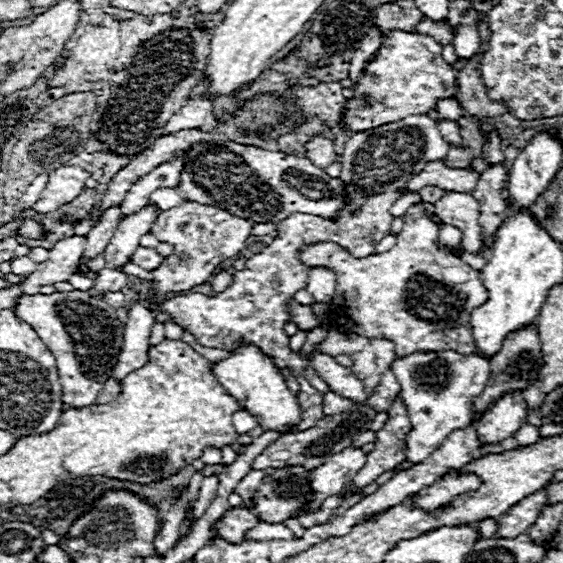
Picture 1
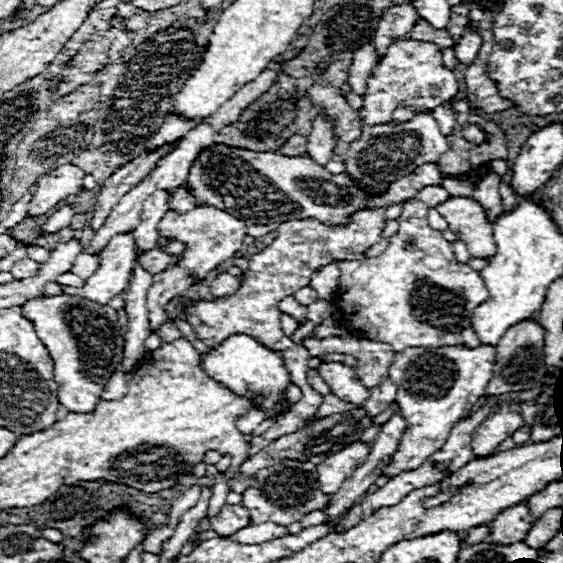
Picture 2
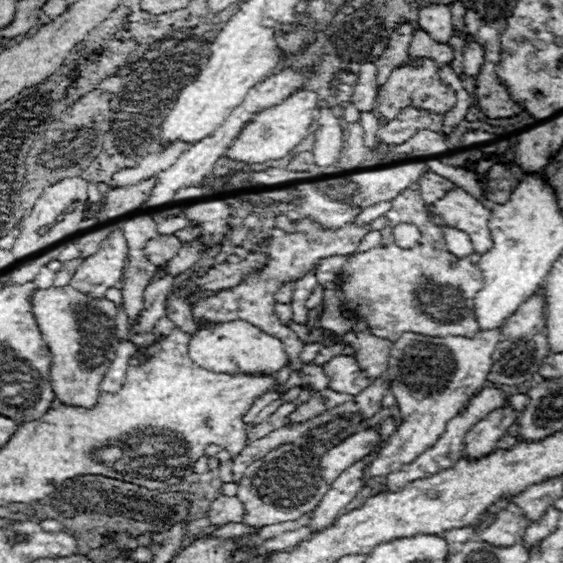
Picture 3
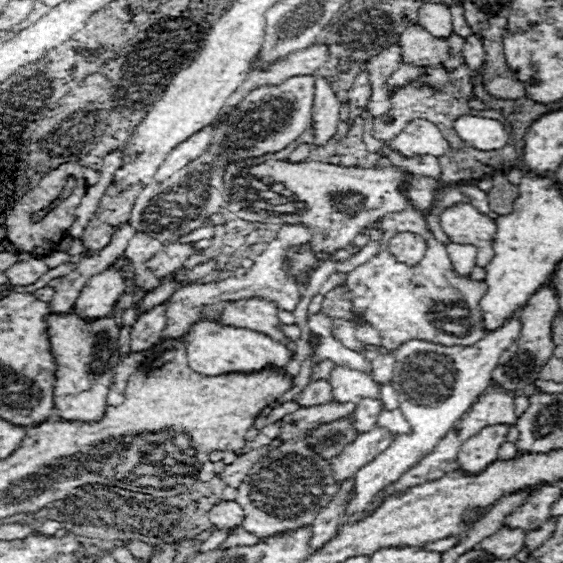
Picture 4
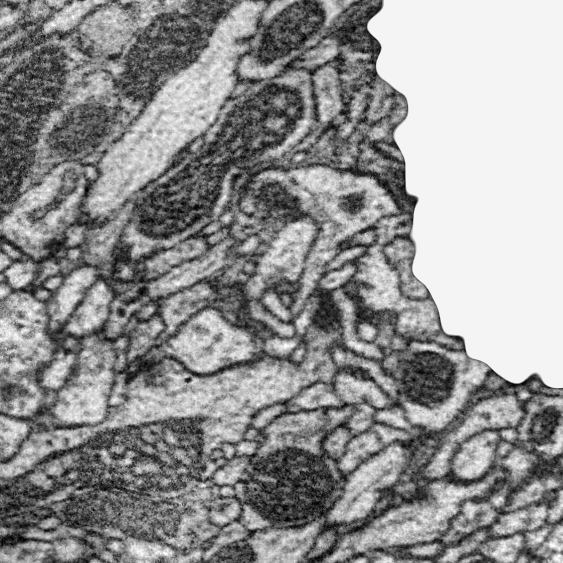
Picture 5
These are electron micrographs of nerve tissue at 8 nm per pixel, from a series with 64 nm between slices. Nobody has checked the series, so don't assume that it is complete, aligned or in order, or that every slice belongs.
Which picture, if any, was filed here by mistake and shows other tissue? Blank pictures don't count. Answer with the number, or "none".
none

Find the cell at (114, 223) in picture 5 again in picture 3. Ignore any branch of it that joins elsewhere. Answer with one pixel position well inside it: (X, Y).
(123, 200)

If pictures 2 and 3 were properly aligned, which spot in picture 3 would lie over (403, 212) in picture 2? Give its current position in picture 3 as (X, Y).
(400, 202)

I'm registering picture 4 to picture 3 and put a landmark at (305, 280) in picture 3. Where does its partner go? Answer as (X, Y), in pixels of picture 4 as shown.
(308, 290)

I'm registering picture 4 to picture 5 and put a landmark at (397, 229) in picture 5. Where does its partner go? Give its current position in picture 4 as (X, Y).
(397, 229)

